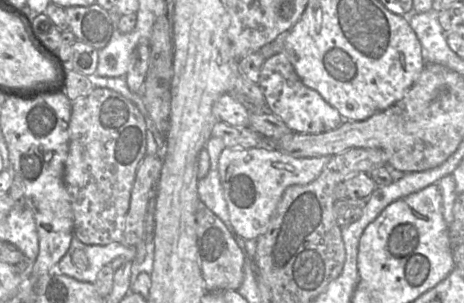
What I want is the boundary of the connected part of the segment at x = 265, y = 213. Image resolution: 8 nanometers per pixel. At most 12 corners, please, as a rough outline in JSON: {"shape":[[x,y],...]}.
{"shape":[[266,144],[224,148],[218,169],[230,222],[264,233],[287,187],[331,156]]}

